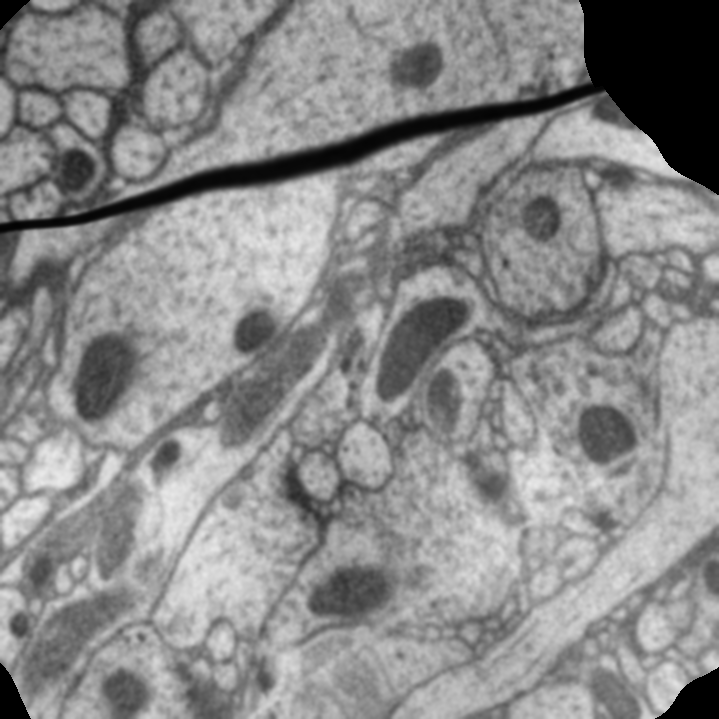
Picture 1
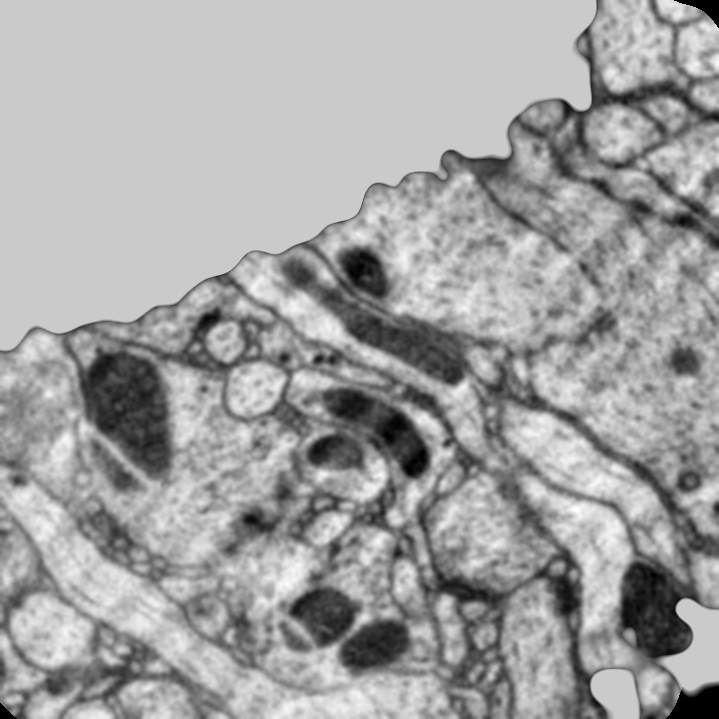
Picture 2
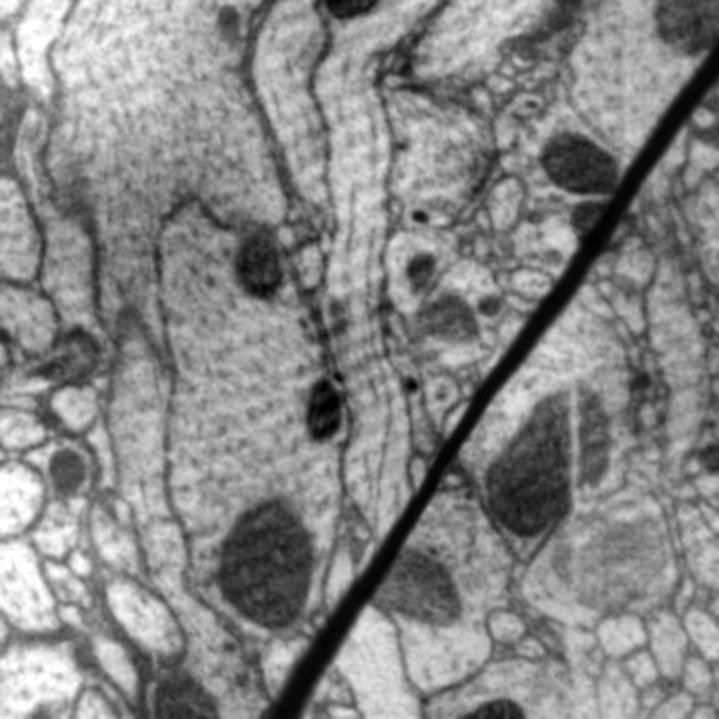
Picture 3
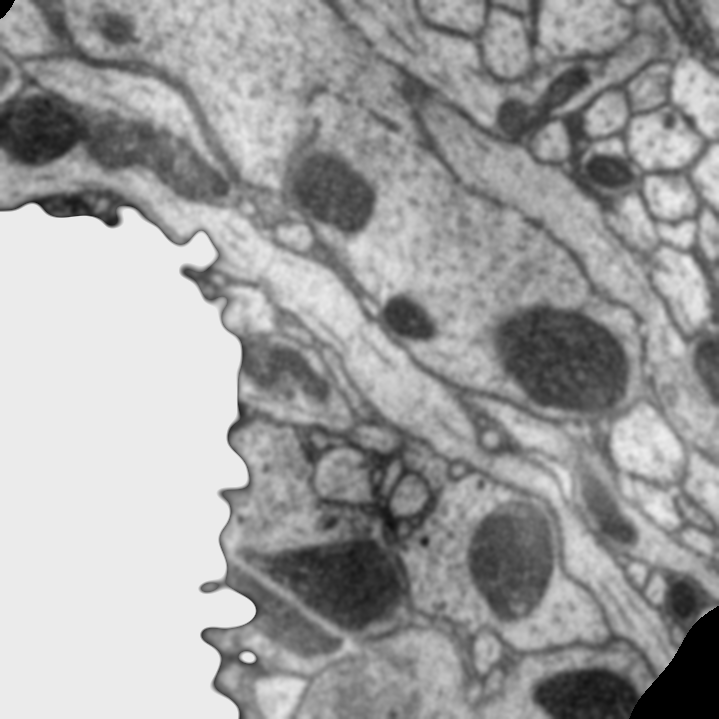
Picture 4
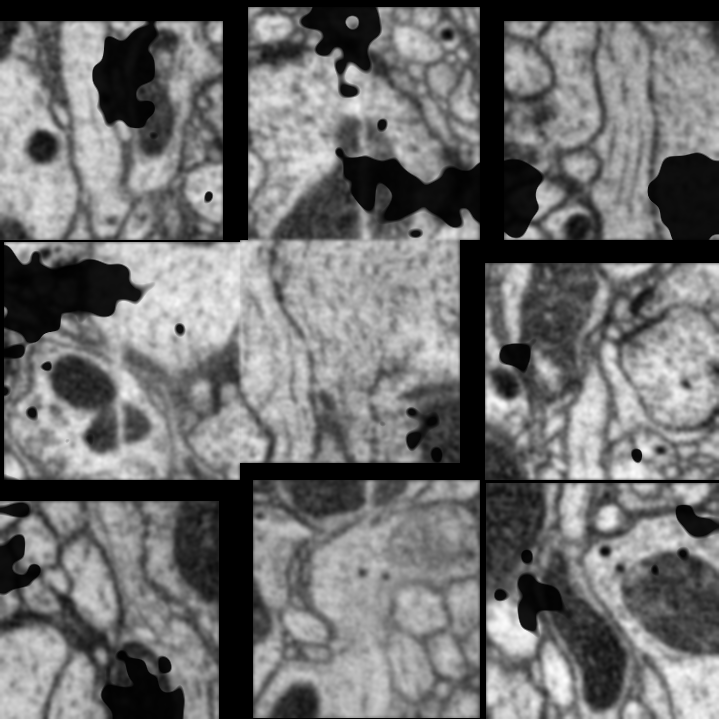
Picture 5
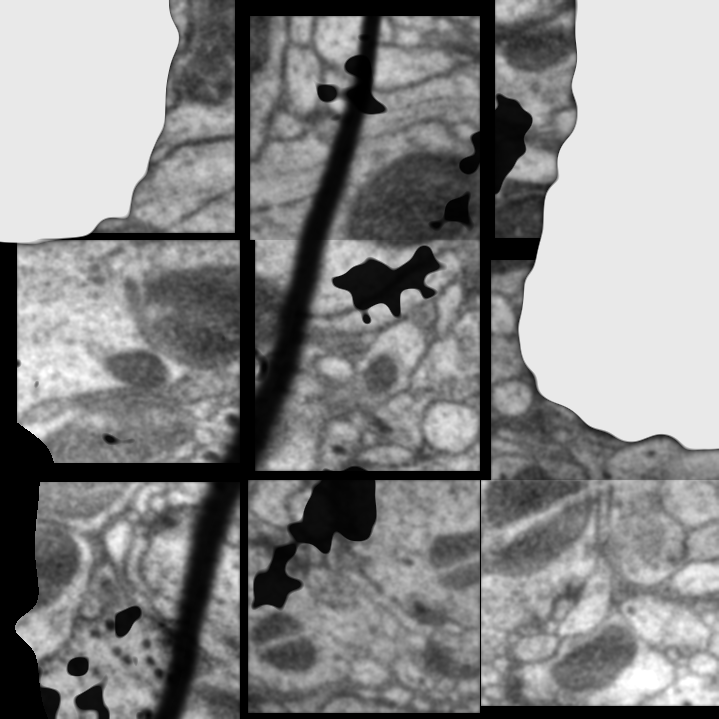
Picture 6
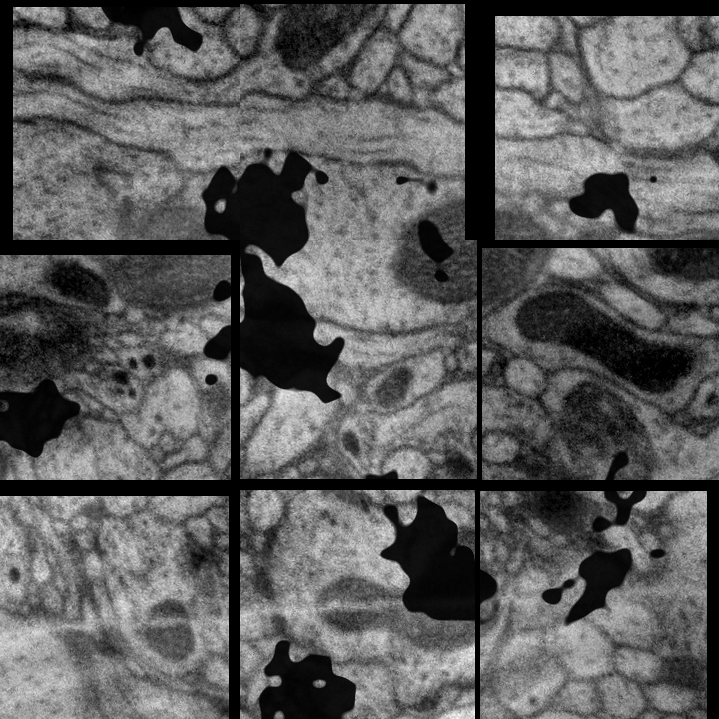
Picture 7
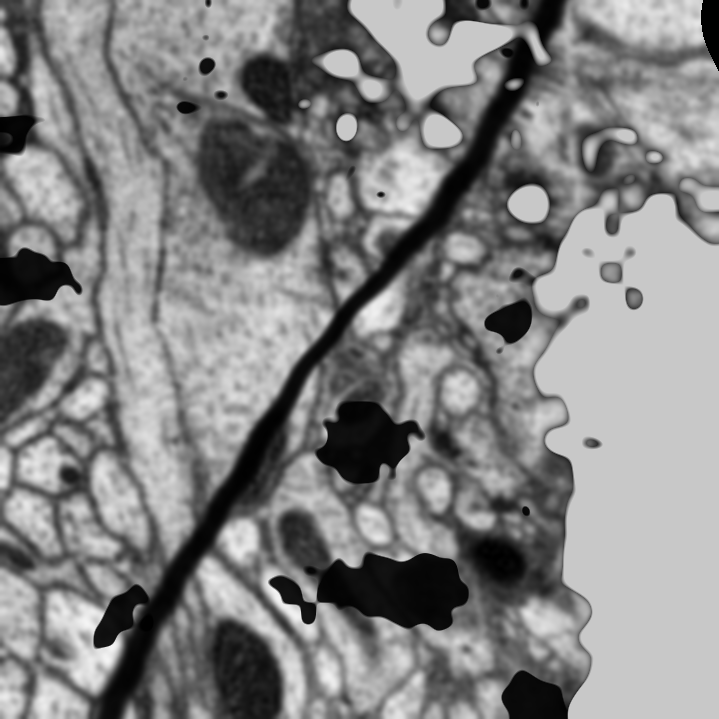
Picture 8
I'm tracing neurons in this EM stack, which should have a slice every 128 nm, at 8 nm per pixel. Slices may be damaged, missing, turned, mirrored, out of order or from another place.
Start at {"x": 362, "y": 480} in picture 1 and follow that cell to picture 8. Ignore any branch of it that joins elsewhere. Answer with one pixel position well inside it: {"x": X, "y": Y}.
{"x": 460, "y": 389}

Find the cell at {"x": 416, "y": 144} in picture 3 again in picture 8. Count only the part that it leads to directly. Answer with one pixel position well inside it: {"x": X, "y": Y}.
{"x": 462, "y": 122}

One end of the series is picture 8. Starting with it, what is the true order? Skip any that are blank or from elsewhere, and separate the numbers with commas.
8, 7, 6, 5, 4, 3, 2, 1

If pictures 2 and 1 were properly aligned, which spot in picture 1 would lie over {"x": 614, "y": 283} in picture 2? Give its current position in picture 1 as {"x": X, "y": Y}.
{"x": 337, "y": 125}

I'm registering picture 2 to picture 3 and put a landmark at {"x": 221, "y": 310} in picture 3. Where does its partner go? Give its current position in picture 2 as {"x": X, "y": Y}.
{"x": 515, "y": 287}

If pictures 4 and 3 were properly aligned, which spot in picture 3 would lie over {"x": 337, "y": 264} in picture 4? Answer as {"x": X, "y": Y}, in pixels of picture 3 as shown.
{"x": 321, "y": 303}

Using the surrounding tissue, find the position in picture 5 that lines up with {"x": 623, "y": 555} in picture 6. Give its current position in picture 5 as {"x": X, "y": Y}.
{"x": 444, "y": 512}

